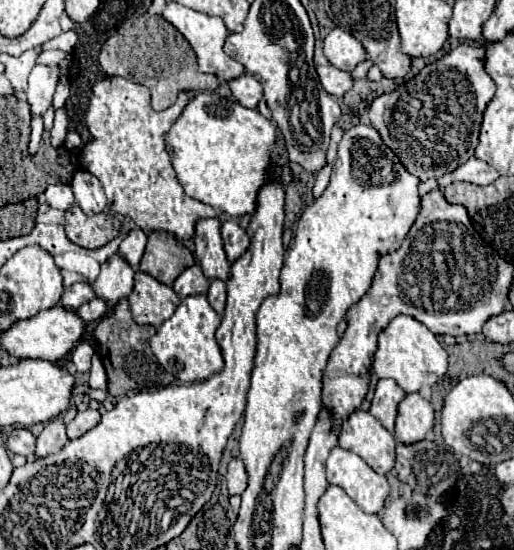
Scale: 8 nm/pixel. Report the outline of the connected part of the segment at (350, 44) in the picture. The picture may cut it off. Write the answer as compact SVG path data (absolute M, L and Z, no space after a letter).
M335 27L323 41L323 51L325 57L329 59L331 65L343 71L353 71L359 61L367 57L363 45L343 29Z

